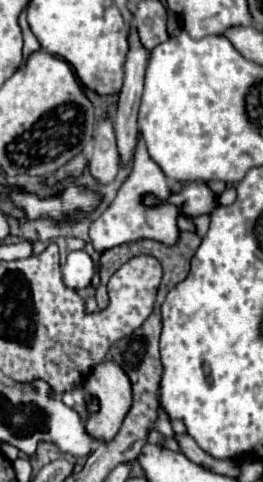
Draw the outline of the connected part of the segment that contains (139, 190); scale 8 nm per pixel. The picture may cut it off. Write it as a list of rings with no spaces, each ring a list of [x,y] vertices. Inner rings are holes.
[[[138,134],[132,174],[122,184],[122,188],[118,190],[118,196],[106,208],[106,212],[90,226],[90,240],[92,240],[94,248],[98,252],[104,252],[112,246],[120,246],[124,242],[134,242],[134,240],[142,240],[142,238],[156,238],[156,240],[164,242],[166,246],[172,246],[172,242],[176,242],[176,238],[178,238],[178,226],[176,226],[178,210],[174,204],[168,204],[168,194],[170,194],[168,180],[166,180],[164,172],[160,170],[160,166],[150,158],[142,134]],[[146,194],[156,196],[160,200],[160,204],[146,206],[144,204]]]

